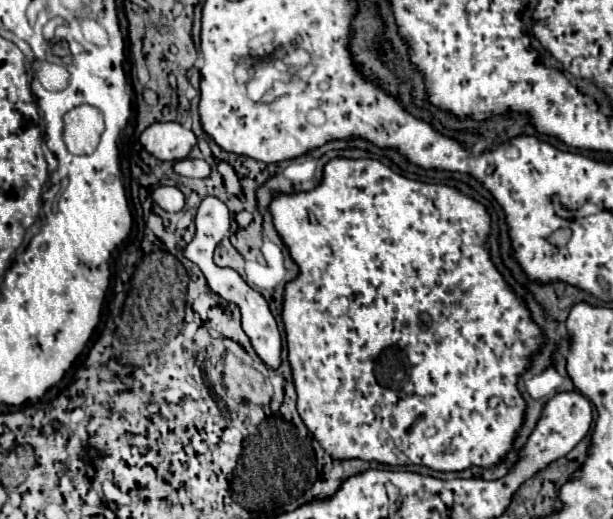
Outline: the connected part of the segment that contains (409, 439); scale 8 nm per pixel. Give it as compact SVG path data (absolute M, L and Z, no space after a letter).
M332 158L322 172L322 180L314 190L292 194L274 192L270 202L274 228L300 270L298 276L286 284L282 306L288 362L292 366L300 418L324 450L334 458L362 458L398 467L422 464L440 472L460 472L472 466L498 466L510 454L512 442L518 438L526 420L526 400L518 390L518 378L530 368L532 354L542 350L546 344L546 334L538 334L538 324L532 320L526 302L518 298L490 260L490 212L486 206L456 188L404 178L380 160Z

